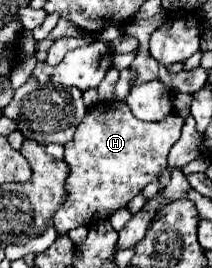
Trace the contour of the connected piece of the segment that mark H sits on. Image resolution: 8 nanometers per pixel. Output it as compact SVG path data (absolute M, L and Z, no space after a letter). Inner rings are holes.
M103 101L89 107L75 131L75 139L65 145L65 163L69 165L69 177L65 183L67 199L53 217L53 227L57 229L57 235L67 235L71 229L87 225L87 213L89 219L111 217L113 211L127 205L147 183L155 181L159 171L167 167L167 155L175 145L175 141L179 139L181 127L183 127L183 117L179 115L169 115L167 119L157 123L139 121L131 113L125 101Z

